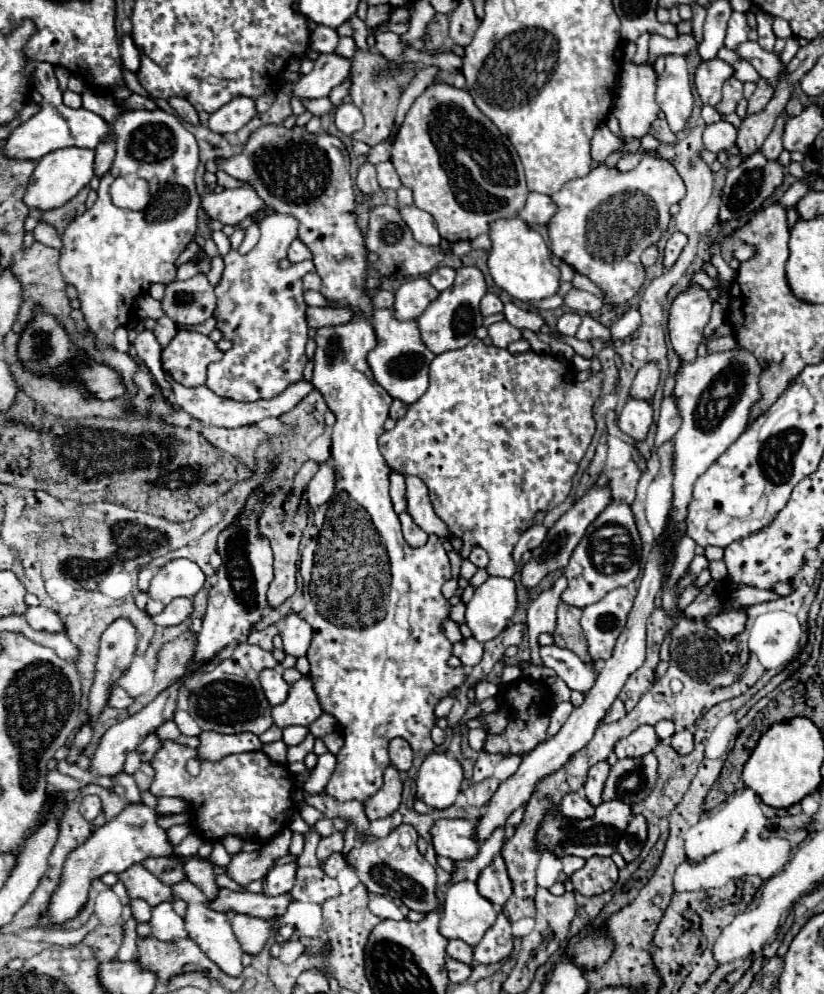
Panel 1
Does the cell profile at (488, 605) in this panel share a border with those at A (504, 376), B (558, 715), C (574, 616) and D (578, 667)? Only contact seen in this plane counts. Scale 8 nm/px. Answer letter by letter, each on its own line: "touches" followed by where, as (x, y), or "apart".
A: touches (502, 576)
B: apart
C: apart
D: apart

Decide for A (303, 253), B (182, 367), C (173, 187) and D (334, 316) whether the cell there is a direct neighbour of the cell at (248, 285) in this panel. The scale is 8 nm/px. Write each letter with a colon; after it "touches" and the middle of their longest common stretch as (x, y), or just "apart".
A: touches (289, 246)
B: touches (208, 365)
C: apart
D: touches (305, 318)

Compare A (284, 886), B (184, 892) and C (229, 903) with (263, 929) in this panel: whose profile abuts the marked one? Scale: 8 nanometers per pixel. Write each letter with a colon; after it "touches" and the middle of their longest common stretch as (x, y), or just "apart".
A: apart
B: touches (234, 934)
C: touches (250, 914)

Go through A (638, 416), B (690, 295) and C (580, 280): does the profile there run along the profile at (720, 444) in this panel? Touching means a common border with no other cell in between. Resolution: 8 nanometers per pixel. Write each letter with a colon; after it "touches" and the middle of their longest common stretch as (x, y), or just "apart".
A: apart
B: touches (691, 360)
C: apart

